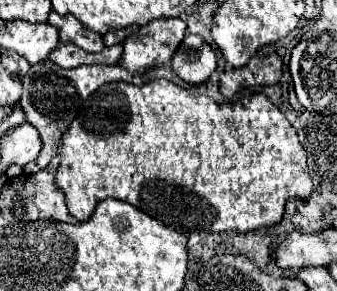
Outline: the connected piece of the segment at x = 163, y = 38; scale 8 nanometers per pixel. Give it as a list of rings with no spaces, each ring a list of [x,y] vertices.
[[[155,19],[147,25],[143,25],[137,33],[131,33],[123,43],[123,57],[121,67],[127,67],[129,73],[143,73],[149,67],[159,67],[171,59],[171,55],[177,51],[179,43],[183,41],[187,31],[187,23],[183,19]]]

